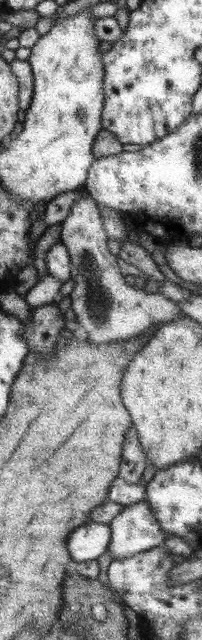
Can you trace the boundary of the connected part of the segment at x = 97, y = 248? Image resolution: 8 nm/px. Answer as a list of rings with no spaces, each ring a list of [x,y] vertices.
[[[84,194],[80,196],[72,208],[68,217],[61,222],[61,242],[70,253],[71,279],[74,280],[74,293],[70,293],[72,308],[75,311],[75,321],[78,322],[79,333],[88,339],[88,342],[96,345],[130,340],[148,330],[152,324],[176,321],[178,317],[184,317],[179,305],[170,301],[160,293],[147,293],[144,289],[137,289],[128,285],[126,276],[119,271],[118,257],[109,250],[109,238],[104,230],[100,211],[96,208],[97,201]]]

